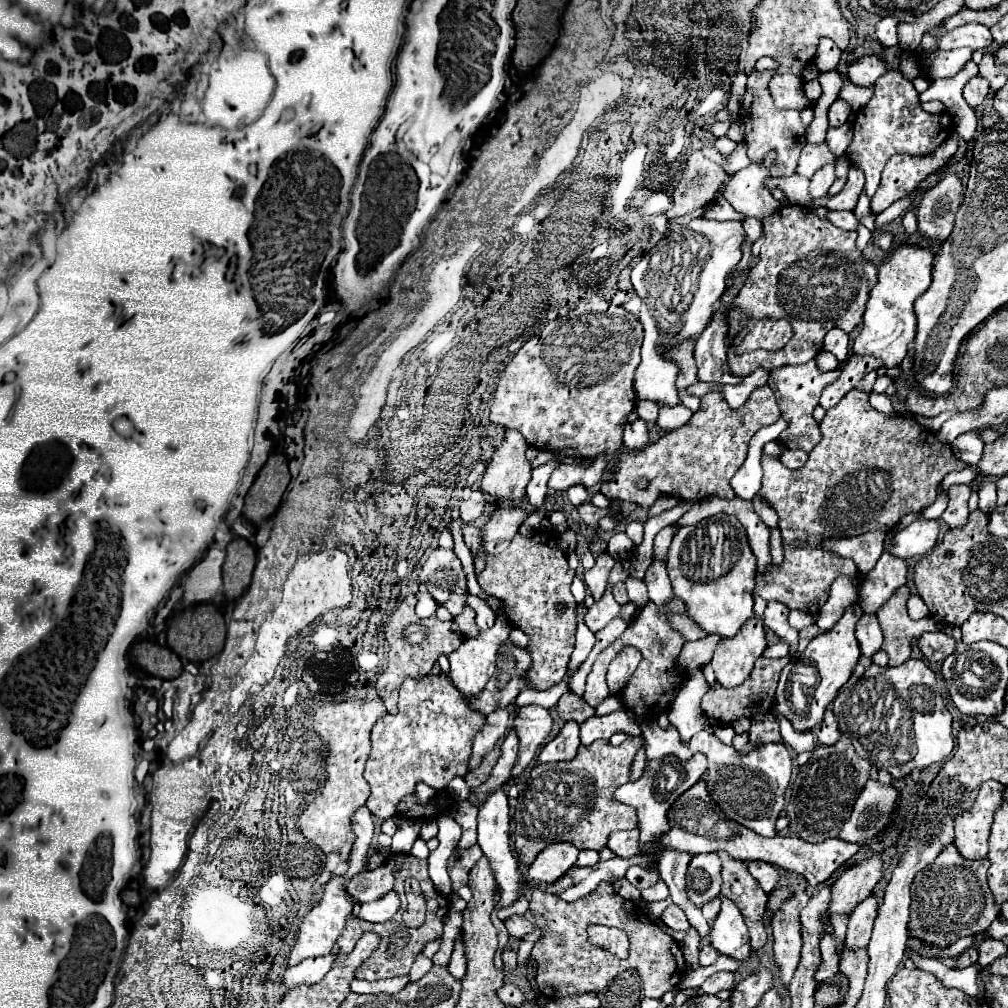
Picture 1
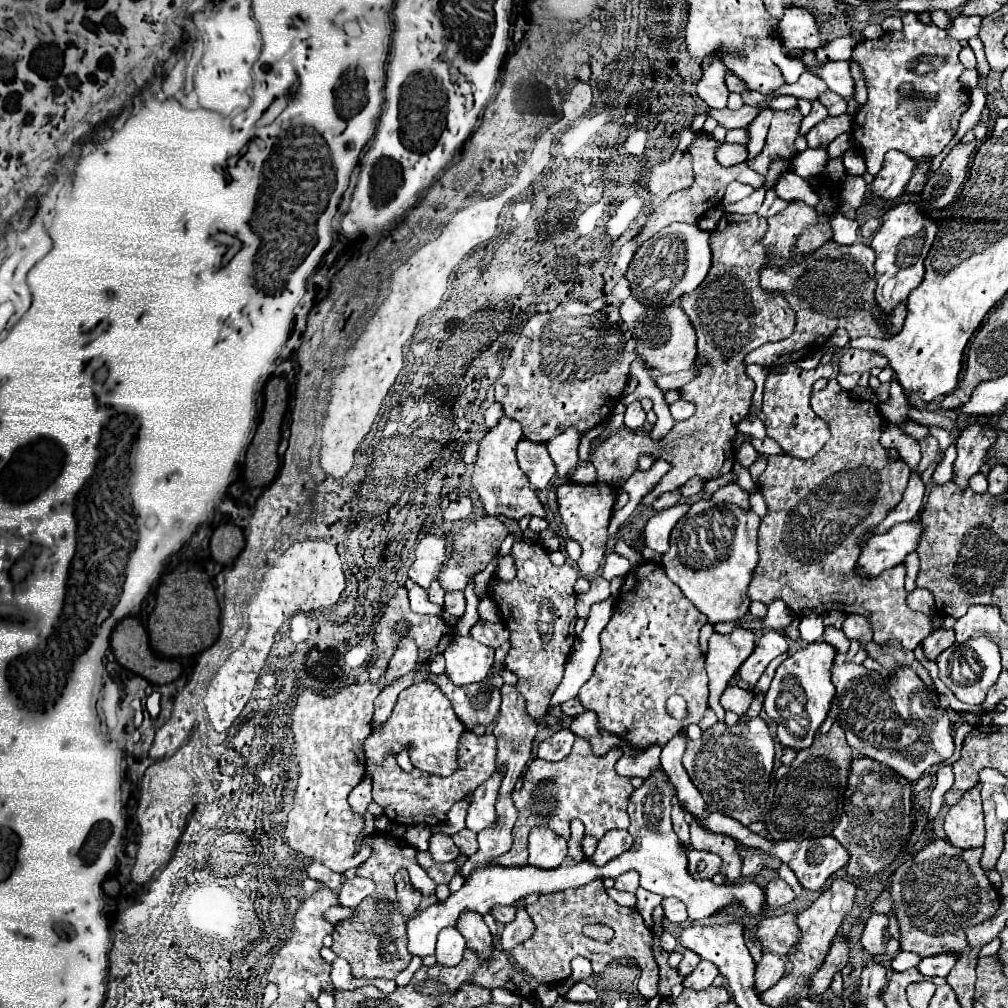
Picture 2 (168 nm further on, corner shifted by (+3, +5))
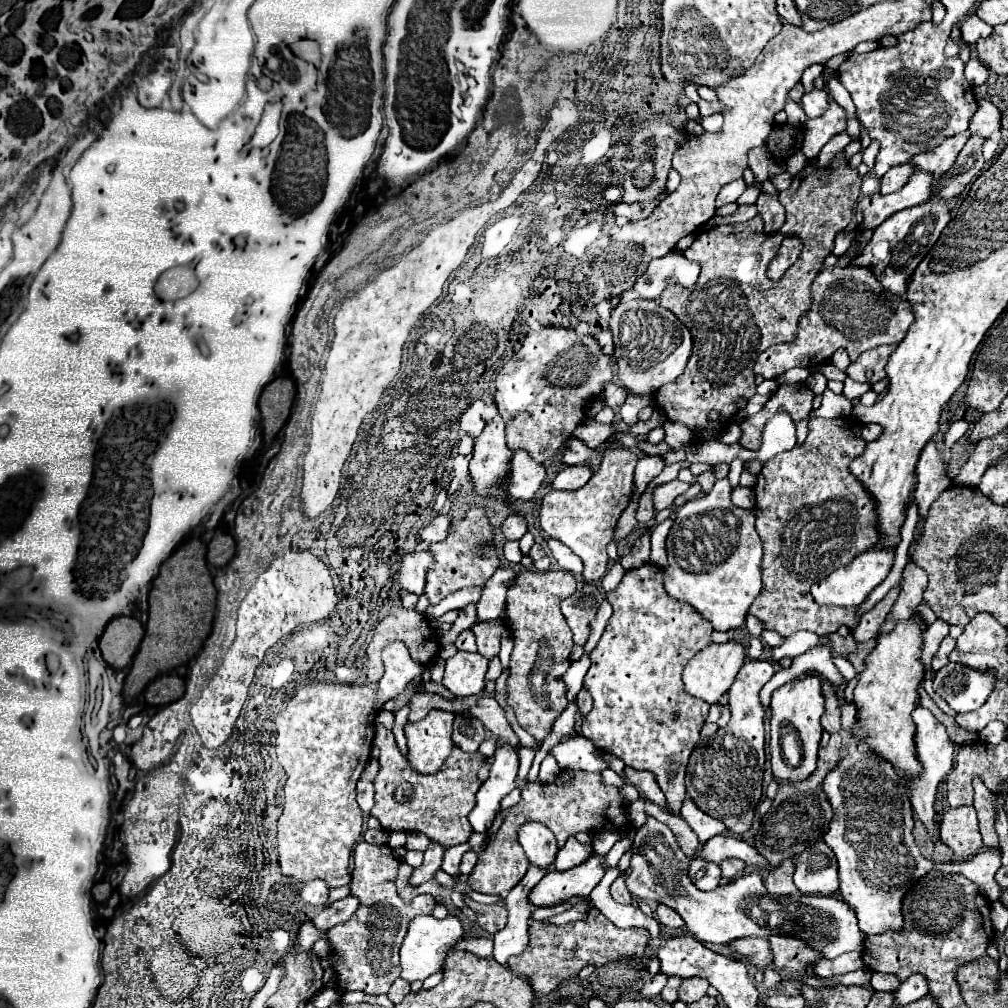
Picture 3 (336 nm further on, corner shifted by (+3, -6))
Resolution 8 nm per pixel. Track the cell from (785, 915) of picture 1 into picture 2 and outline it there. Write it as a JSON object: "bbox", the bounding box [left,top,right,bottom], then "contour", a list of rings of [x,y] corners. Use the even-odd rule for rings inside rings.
{"bbox":[766,878,794,908],"contour":[[[774,878],[766,884],[766,902],[770,908],[786,906],[792,900],[794,900],[794,892],[782,878]]]}

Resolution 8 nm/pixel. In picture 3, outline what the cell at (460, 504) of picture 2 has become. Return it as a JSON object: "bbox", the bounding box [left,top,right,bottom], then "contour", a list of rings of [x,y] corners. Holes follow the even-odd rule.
{"bbox":[420,515,452,545],"contour":[[[438,515],[430,525],[426,525],[426,527],[422,529],[420,537],[422,537],[422,541],[426,541],[428,545],[434,543],[434,541],[442,541],[442,539],[446,537],[450,525],[452,525],[452,521],[450,521],[448,515]]]}

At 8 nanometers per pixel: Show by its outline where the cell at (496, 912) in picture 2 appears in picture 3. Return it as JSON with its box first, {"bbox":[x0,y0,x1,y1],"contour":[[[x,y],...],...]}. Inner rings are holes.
{"bbox":[466,899,508,933],"contour":[[[466,899],[466,903],[476,911],[478,925],[482,929],[486,929],[488,933],[496,933],[496,931],[504,929],[504,925],[508,921],[508,909],[504,905],[484,905],[484,903],[476,903],[472,899]]]}

